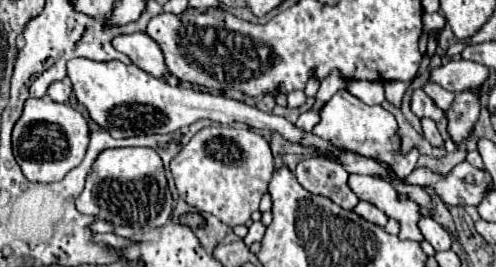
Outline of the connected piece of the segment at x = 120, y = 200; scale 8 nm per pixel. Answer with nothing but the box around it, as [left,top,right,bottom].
[76,148,174,228]

